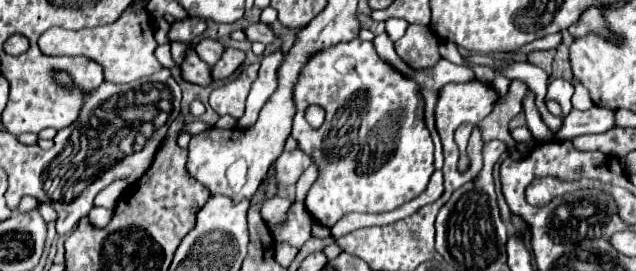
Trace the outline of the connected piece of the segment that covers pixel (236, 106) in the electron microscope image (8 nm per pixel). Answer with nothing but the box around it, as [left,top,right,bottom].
[210,64,260,118]

